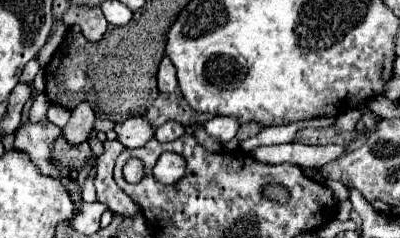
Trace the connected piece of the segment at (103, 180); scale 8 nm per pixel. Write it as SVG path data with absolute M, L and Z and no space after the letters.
M117 140L105 142L105 152L99 156L99 162L97 162L97 178L95 178L97 200L103 202L115 214L135 216L135 214L141 214L139 206L113 180L113 166L121 150L123 146Z

